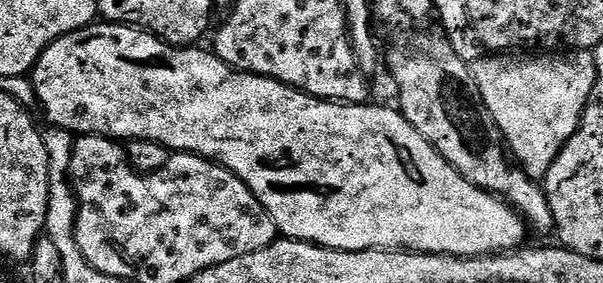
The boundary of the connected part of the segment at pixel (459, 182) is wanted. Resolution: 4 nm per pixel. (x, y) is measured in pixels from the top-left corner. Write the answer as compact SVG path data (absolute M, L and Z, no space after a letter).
M96 22L71 35L62 35L56 43L43 51L42 58L35 64L35 95L47 114L47 119L56 128L74 133L76 136L102 135L105 139L130 141L144 139L160 143L172 153L188 151L188 156L210 159L211 162L228 167L261 201L275 223L275 230L284 239L299 239L302 243L316 243L319 247L328 247L334 251L420 251L426 255L456 255L468 259L471 255L502 255L509 251L518 251L528 242L529 224L520 212L510 203L483 191L473 185L403 115L403 112L391 107L371 107L362 103L329 103L326 99L314 99L304 91L279 83L276 79L267 79L264 75L252 75L249 72L236 71L214 50L198 51L195 45L179 46L163 42L150 31L132 27L125 23Z

